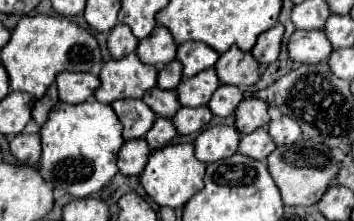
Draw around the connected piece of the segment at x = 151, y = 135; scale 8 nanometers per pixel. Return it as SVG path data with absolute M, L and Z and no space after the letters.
M156 118L156 122L152 124L152 128L144 136L144 140L148 142L148 146L152 150L158 150L158 148L166 146L174 136L176 136L176 128L172 126L172 122L168 118Z

